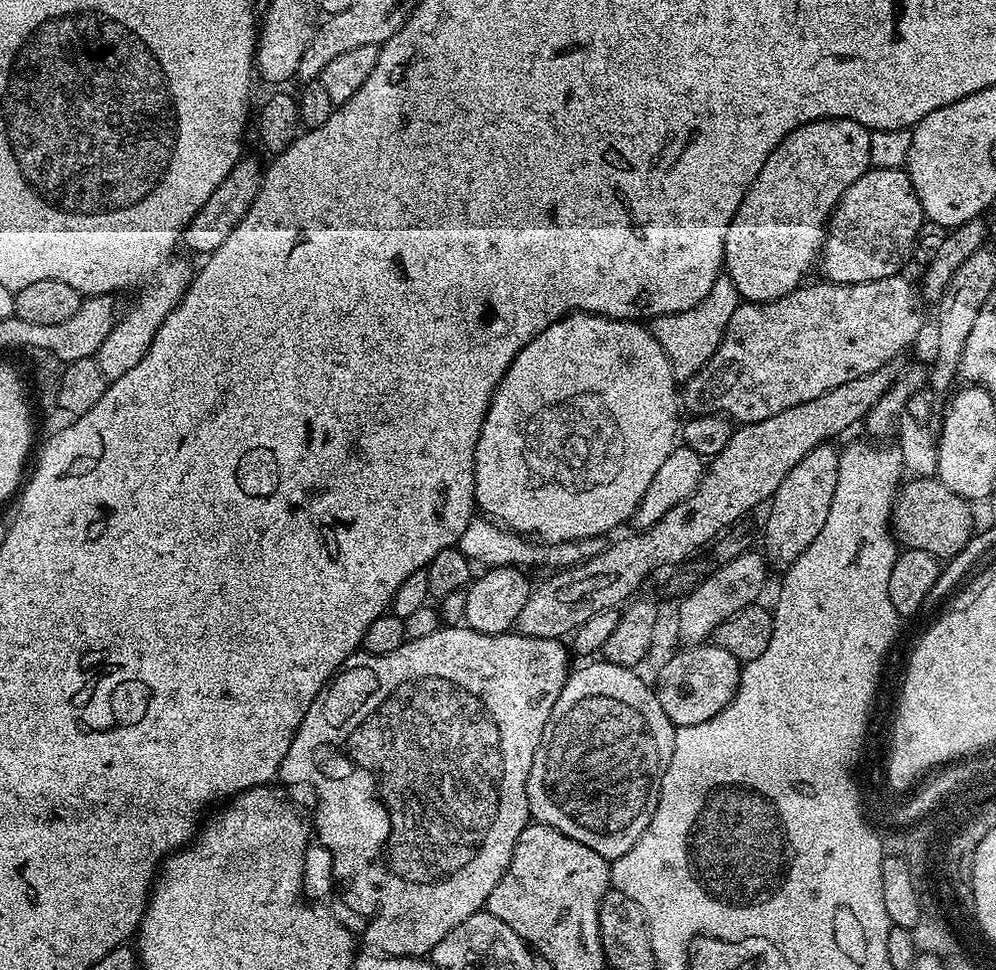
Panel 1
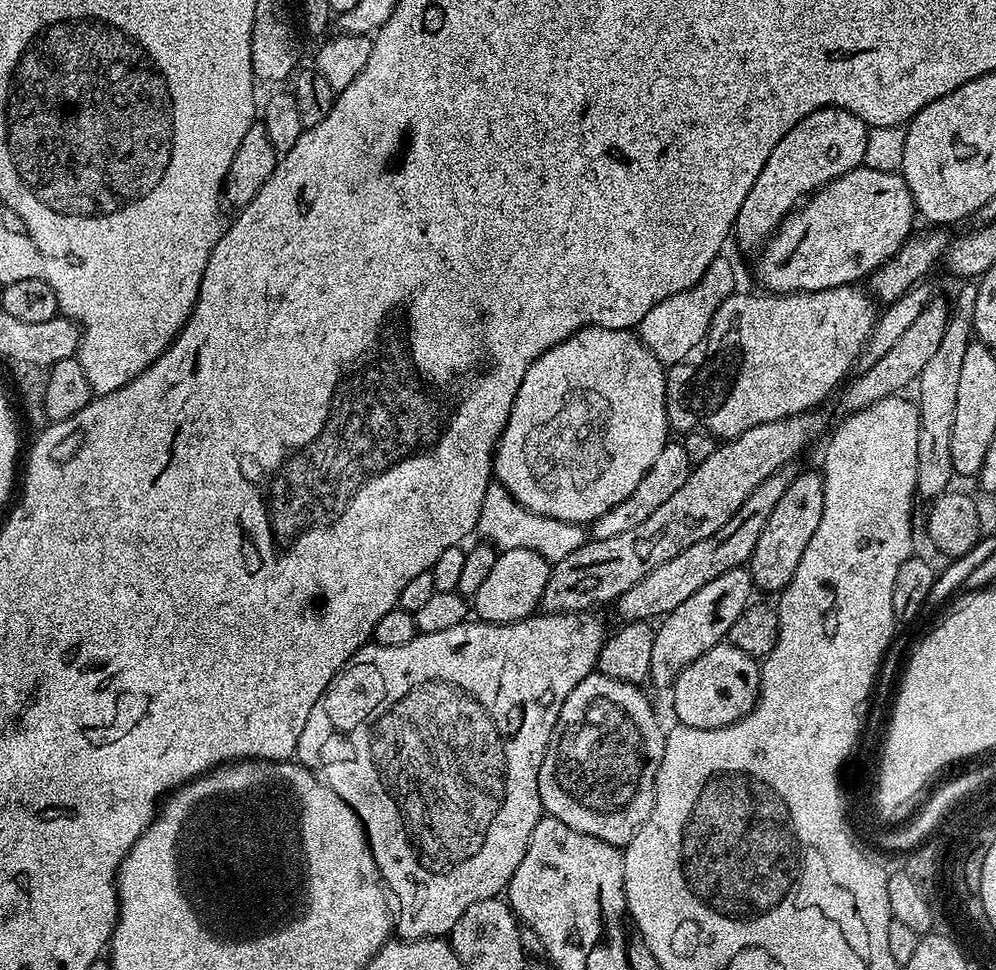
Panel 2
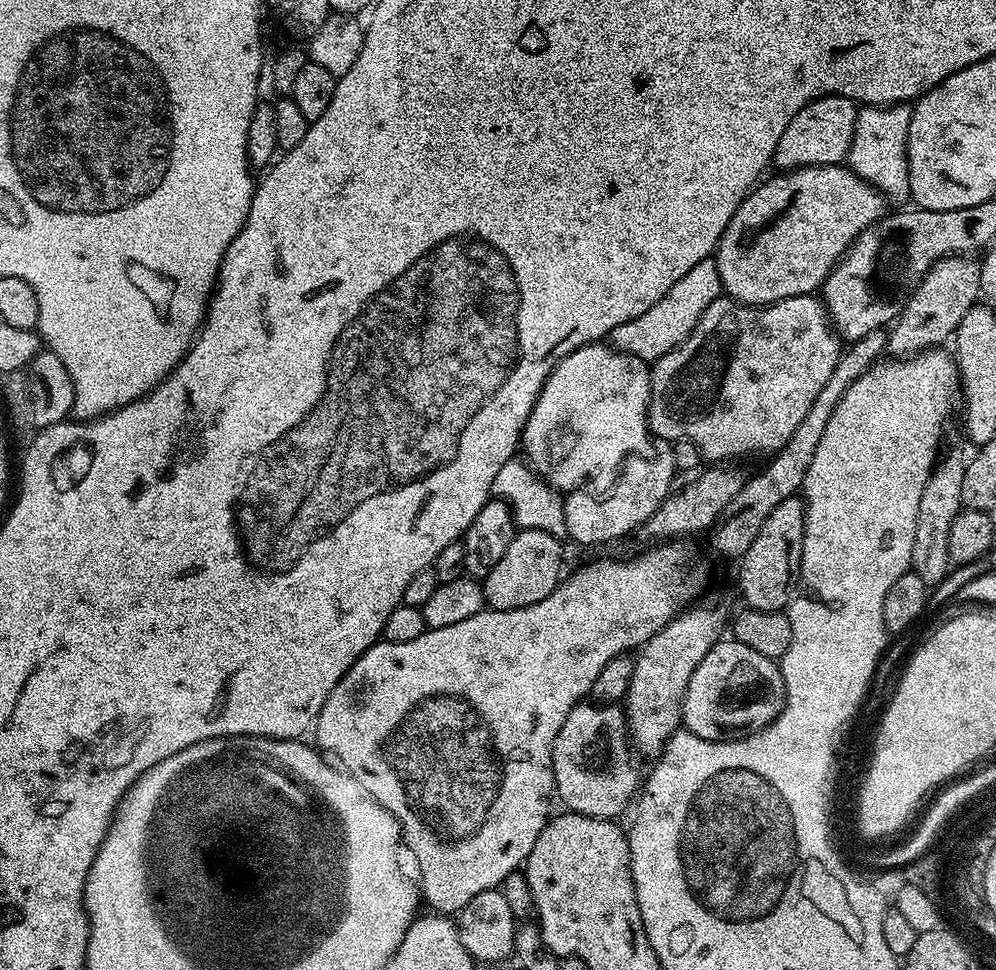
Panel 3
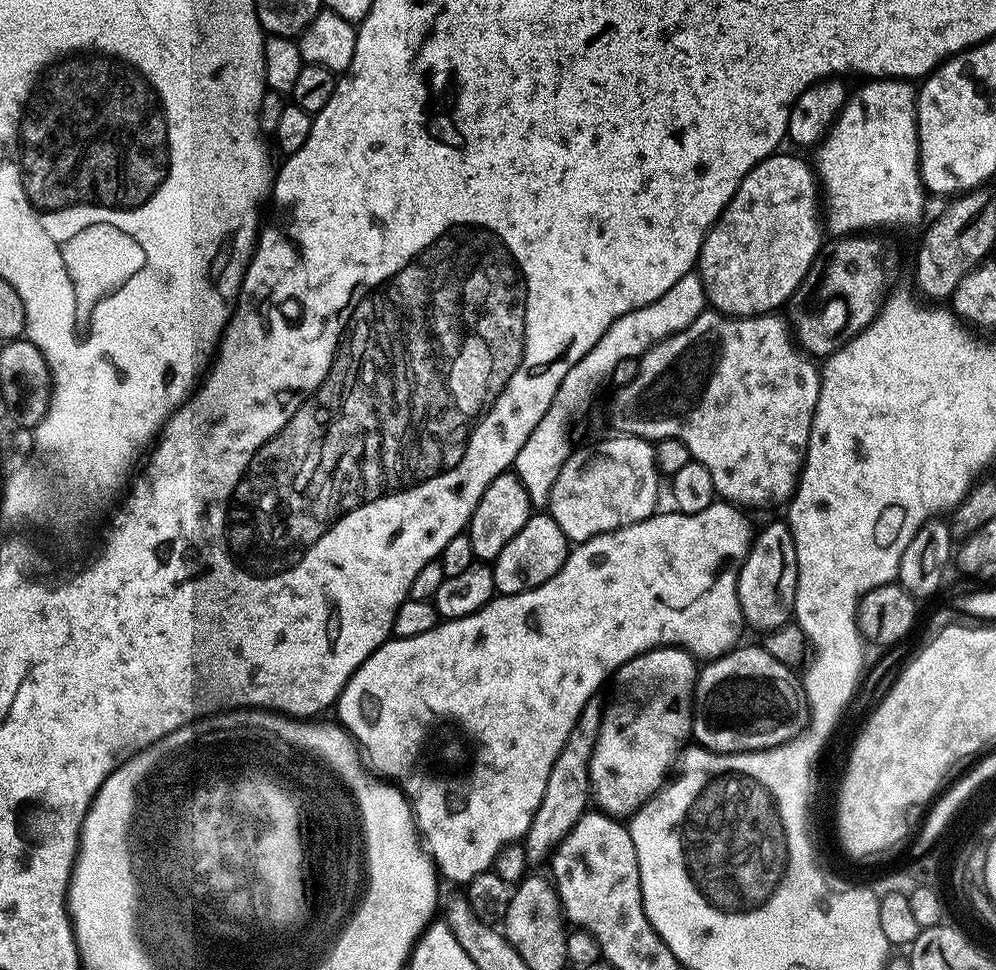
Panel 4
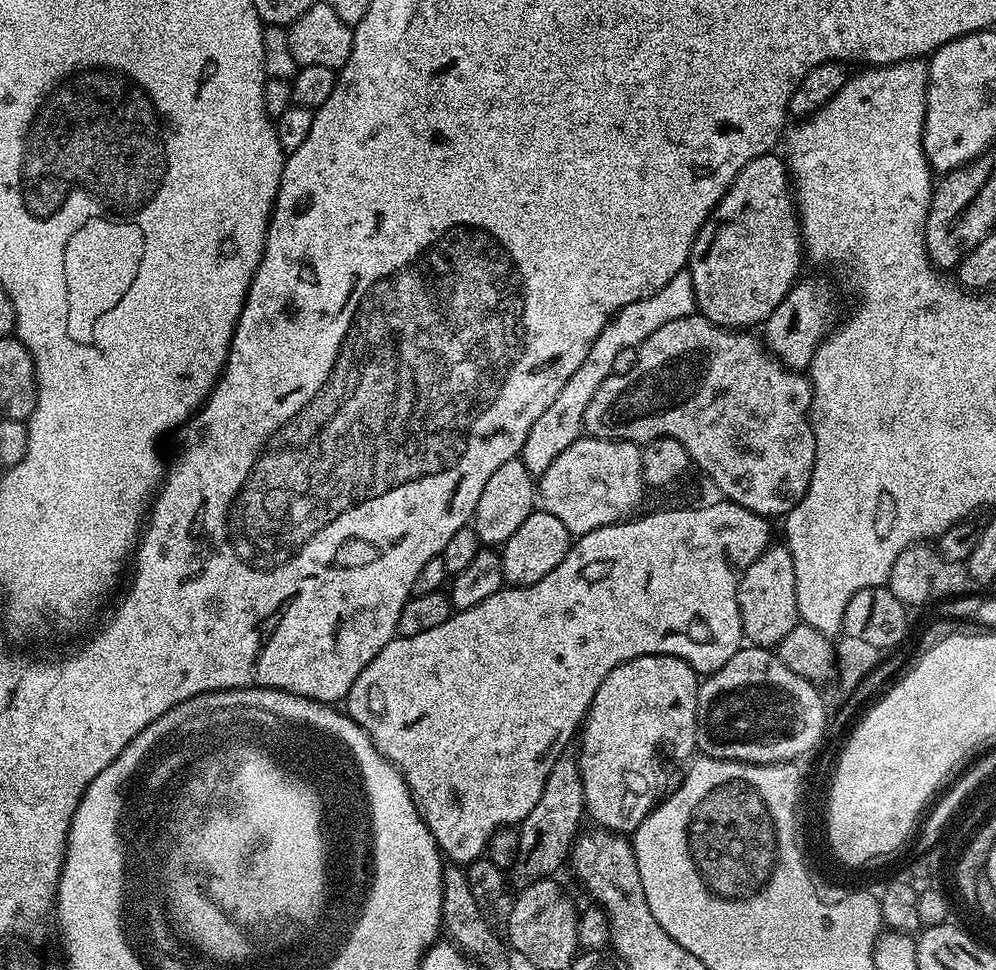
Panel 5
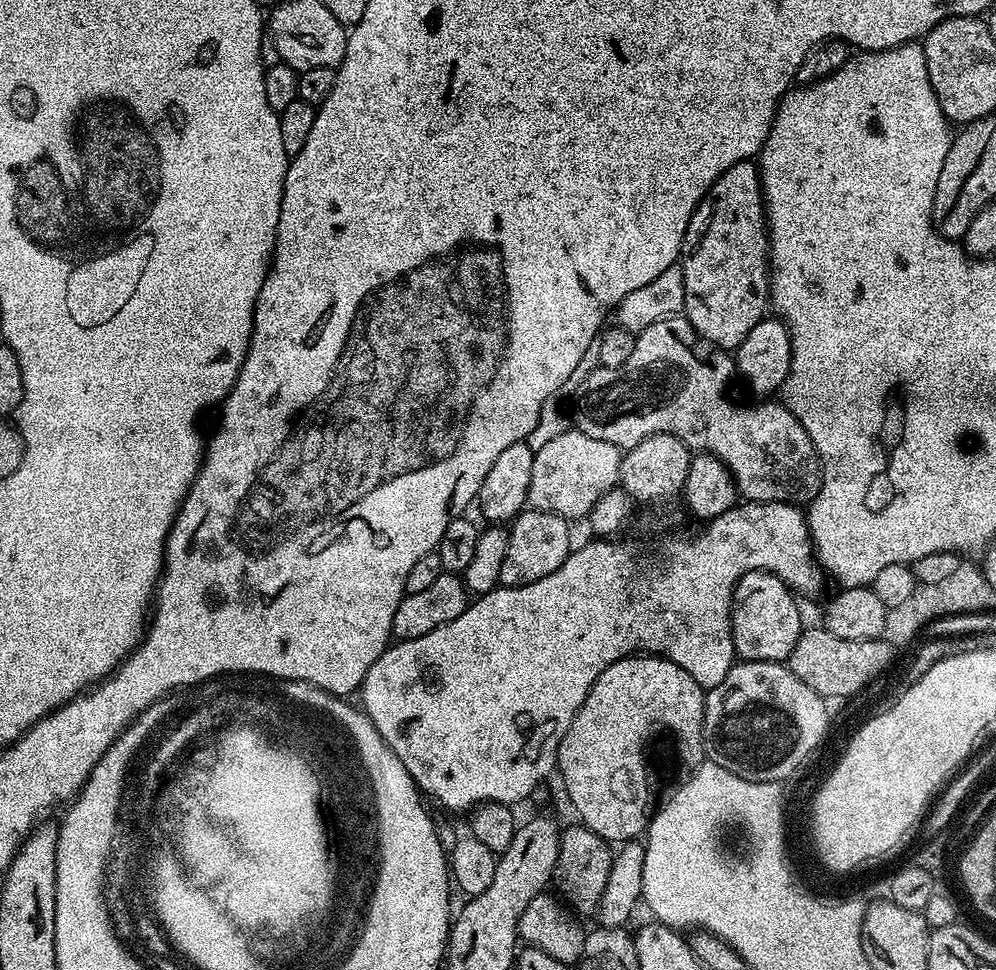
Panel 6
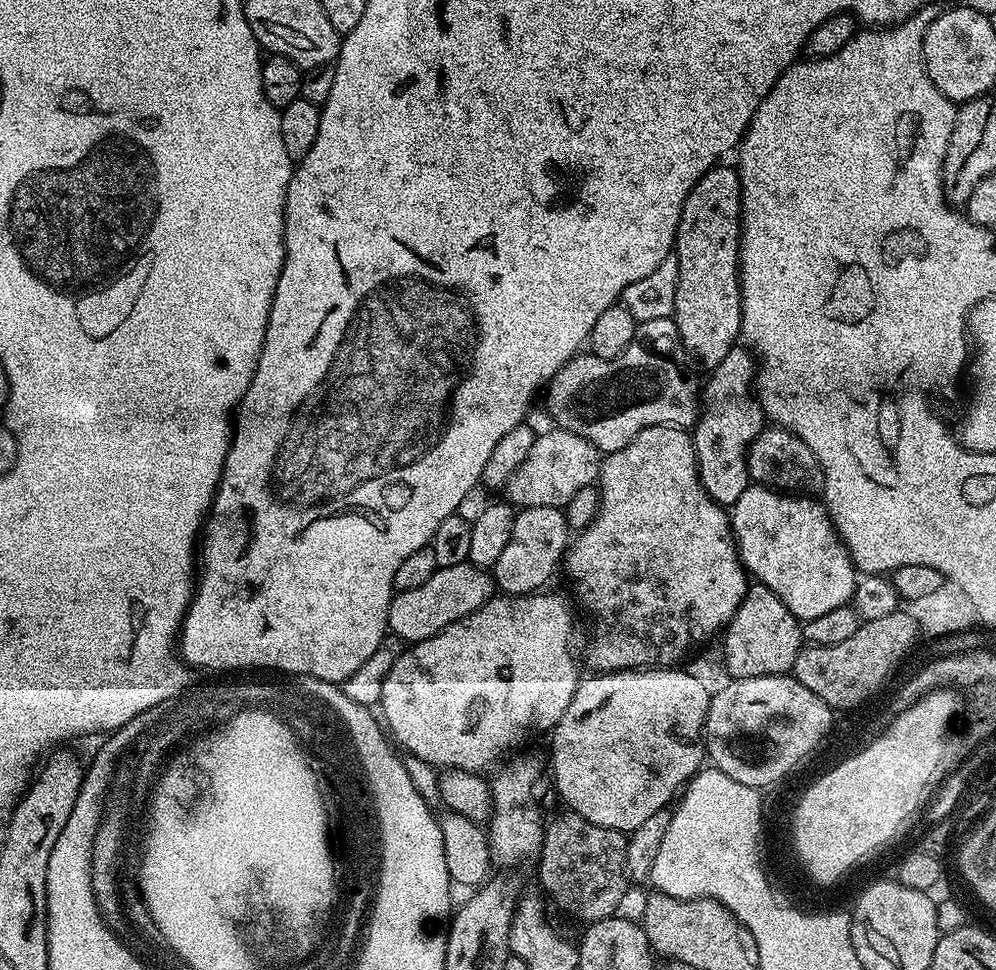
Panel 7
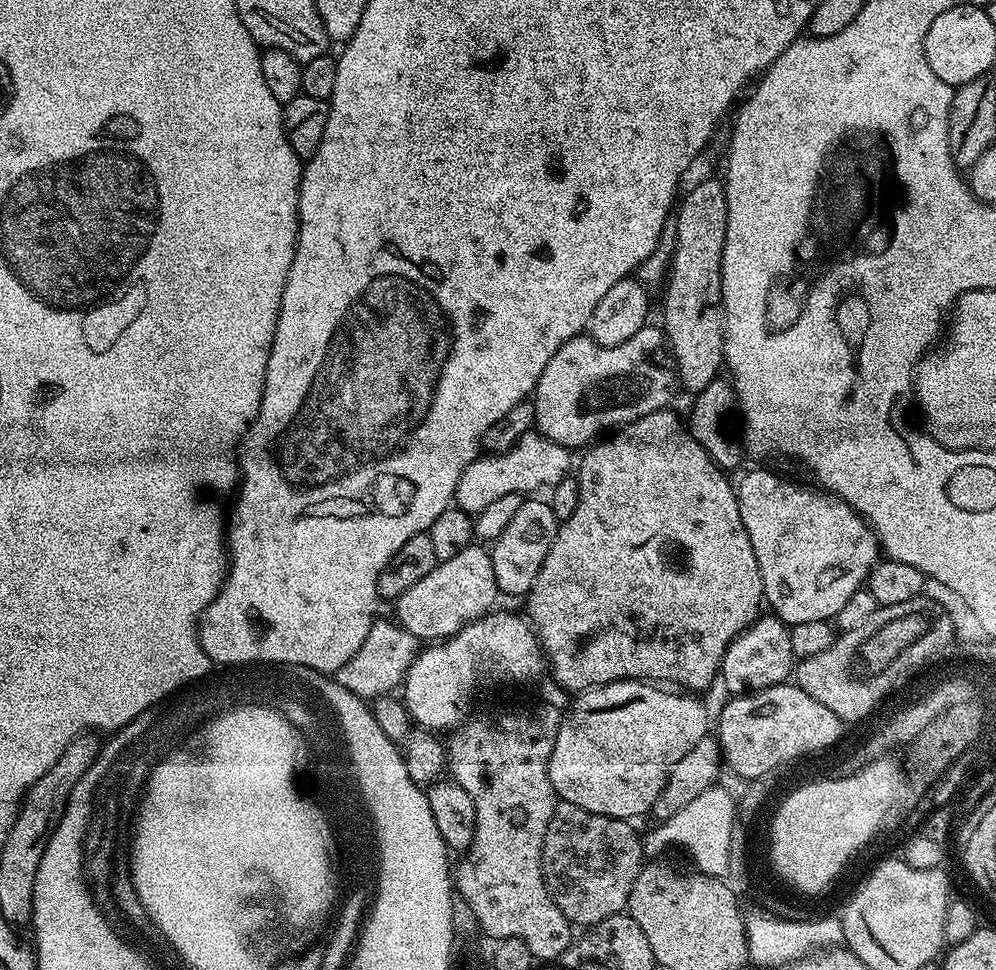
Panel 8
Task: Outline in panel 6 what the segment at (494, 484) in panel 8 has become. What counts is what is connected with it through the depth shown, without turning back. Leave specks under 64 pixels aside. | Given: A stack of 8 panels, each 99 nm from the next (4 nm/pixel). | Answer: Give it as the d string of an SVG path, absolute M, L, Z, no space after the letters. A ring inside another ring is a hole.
M575 430L558 434L558 438L534 451L527 507L538 512L553 512L569 522L575 522L579 516L580 519L587 517L594 502L619 485L621 459L622 449L602 442L602 438L590 438L590 434Z

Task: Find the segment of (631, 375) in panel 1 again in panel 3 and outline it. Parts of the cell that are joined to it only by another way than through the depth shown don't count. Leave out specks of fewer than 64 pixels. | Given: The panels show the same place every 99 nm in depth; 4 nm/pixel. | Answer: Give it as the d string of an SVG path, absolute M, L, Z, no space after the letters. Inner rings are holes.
M604 342L595 344L587 344L578 350L571 352L566 358L562 358L554 366L554 370L546 378L546 382L542 386L542 390L536 396L534 402L534 410L530 410L530 418L524 427L522 437L522 456L529 468L548 484L549 487L556 489L560 494L571 494L577 490L583 489L592 483L591 487L596 490L607 490L616 483L616 477L621 475L624 461L630 456L644 454L649 451L648 440L650 441L650 433L648 431L648 399L650 398L650 382L652 381L652 373L640 372L640 380L644 380L644 388L636 388L636 384L628 384L628 380L632 380L632 376L636 376L636 368L628 368L628 364L636 364L638 358L634 358L625 352L617 352L615 348Z

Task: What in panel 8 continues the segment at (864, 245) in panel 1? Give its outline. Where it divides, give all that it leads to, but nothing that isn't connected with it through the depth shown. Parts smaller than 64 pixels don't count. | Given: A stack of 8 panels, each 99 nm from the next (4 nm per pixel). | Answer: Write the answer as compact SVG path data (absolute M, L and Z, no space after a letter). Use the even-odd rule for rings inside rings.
M716 179L704 180L686 192L674 216L676 249L672 252L670 271L662 288L662 331L679 383L683 387L685 384L689 393L695 394L706 390L706 386L717 380L724 368L724 313L720 299L722 246L726 242L726 190Z

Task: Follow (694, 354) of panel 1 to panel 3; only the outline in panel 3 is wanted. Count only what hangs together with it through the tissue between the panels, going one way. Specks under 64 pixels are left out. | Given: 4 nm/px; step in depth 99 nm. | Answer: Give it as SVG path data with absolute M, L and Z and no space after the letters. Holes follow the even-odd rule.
M709 258L698 262L694 270L686 270L646 314L638 314L638 318L630 318L630 322L622 322L622 326L614 326L610 334L611 347L617 352L625 352L634 358L642 359L647 362L654 362L670 350L674 350L682 343L689 334L698 326L706 306L714 302L722 294L720 279L718 278L718 266L715 259Z

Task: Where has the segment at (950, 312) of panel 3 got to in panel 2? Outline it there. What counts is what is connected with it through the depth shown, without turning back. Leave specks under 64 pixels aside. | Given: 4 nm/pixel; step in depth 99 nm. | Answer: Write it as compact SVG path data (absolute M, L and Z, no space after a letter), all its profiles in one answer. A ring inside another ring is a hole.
M939 298L931 299L914 324L907 327L906 334L883 358L878 358L870 370L860 372L852 382L850 380L843 385L839 393L840 404L845 408L843 411L848 414L857 412L882 398L903 393L907 384L915 385L922 374L922 366L930 362L930 357L938 350L938 342L942 342L942 334L946 334L949 315L949 305L947 308Z

